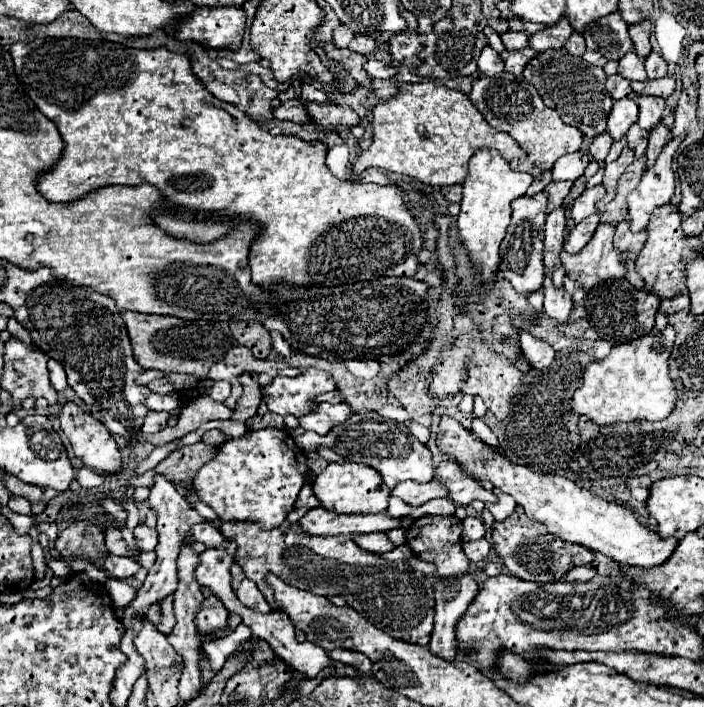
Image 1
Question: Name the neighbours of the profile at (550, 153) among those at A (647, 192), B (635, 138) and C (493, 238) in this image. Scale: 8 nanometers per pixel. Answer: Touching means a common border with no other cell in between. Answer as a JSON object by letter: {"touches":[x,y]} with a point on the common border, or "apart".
{"A":"apart","B":"apart","C":{"touches":[529,173]}}

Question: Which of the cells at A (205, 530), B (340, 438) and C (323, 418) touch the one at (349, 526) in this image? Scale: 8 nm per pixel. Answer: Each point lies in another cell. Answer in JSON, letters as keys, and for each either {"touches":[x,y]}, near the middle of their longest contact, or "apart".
{"A":"apart","B":"apart","C":"apart"}

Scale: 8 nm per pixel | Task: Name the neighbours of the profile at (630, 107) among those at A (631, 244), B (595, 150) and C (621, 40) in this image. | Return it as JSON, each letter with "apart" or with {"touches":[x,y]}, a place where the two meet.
{"A":"apart","B":{"touches":[610,135]},"C":"apart"}

